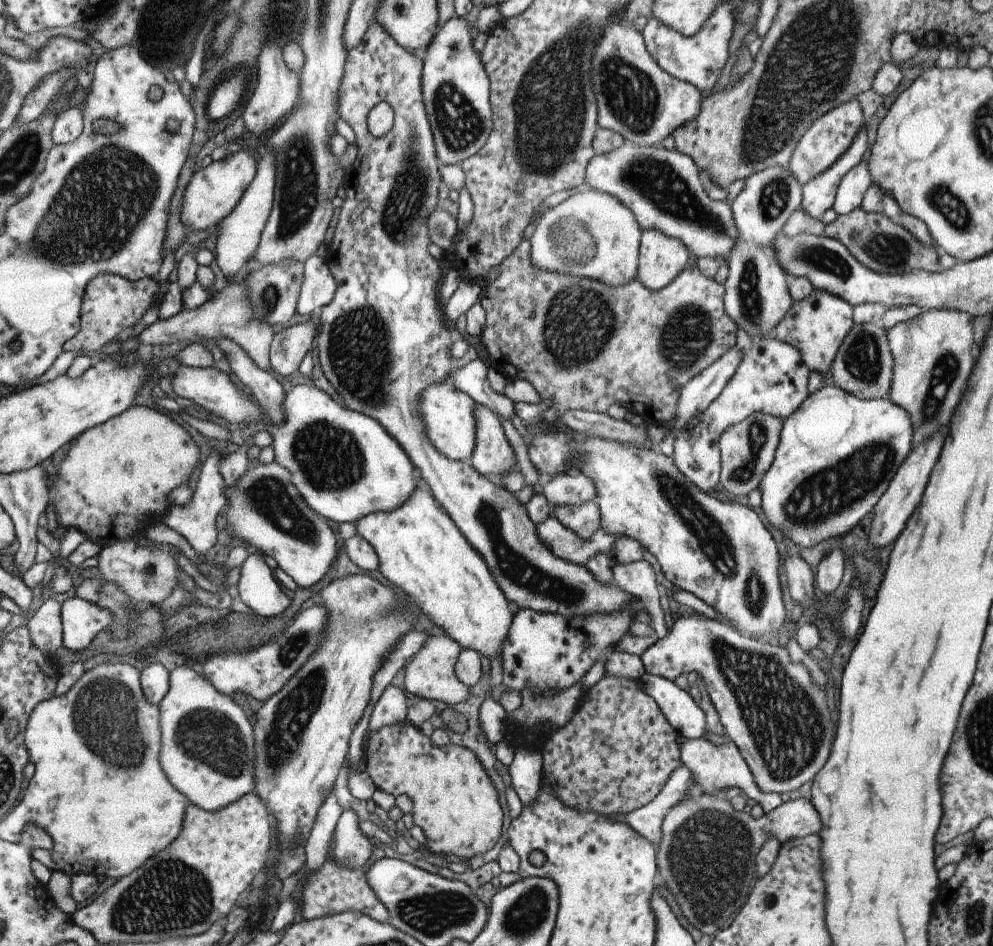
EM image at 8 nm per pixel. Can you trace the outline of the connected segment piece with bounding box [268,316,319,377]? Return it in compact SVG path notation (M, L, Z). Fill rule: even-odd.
M309 316L306 322L289 326L275 333L270 342L268 359L270 370L289 376L297 370L301 359L313 345L319 326L319 316Z

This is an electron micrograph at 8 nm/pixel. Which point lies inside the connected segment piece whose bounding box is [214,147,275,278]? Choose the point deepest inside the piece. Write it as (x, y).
(240, 232)

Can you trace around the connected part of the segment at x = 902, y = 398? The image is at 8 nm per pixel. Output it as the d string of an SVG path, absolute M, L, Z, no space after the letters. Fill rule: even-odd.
M934 309L921 312L917 317L896 323L886 330L886 339L892 356L892 377L887 398L891 404L902 408L909 417L912 426L912 449L925 439L929 439L939 428L947 426L951 418L951 412L959 400L961 388L965 386L975 358L972 320L972 316L961 311Z

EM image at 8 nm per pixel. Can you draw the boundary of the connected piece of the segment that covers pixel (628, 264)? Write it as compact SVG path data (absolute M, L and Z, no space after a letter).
M589 186L579 188L555 207L544 210L535 230L528 238L530 265L540 271L559 273L563 276L583 277L599 281L608 287L622 287L635 280L638 267L638 246L641 228L631 211L614 196Z

